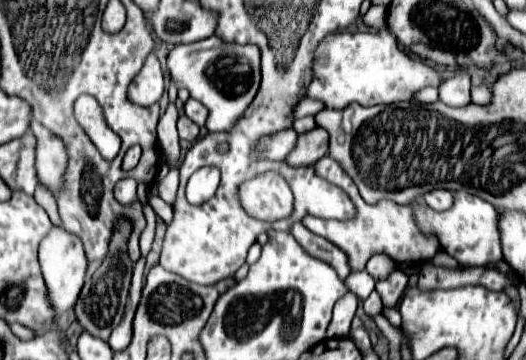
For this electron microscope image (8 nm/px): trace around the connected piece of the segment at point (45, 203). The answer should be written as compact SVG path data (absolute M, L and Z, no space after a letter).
M38 184L36 192L34 192L34 200L38 206L42 206L46 210L46 214L50 216L54 226L60 226L60 216L58 216L58 208L56 208L56 196L54 192L50 192L48 188L44 188L44 184Z

